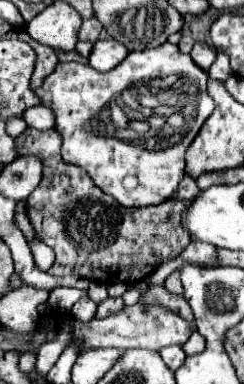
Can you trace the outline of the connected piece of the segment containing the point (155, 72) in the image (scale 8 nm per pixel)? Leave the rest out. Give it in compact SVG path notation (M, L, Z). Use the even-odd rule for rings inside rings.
M164 42L156 48L146 48L138 52L130 52L118 68L102 74L88 64L78 62L58 62L54 74L48 74L34 94L40 98L42 106L48 106L54 112L56 130L62 136L62 158L70 164L76 164L88 172L98 188L110 194L124 208L142 208L150 204L160 204L172 200L180 180L184 178L184 152L198 134L204 120L214 110L214 100L208 94L208 74L196 66L190 54L178 50L176 44ZM138 88L140 98L154 96L162 100L166 106L182 108L174 112L186 110L186 120L190 122L190 130L182 138L182 142L164 148L164 150L148 150L134 144L124 144L118 138L110 138L98 132L100 112L110 104L112 96L122 94L124 90Z

